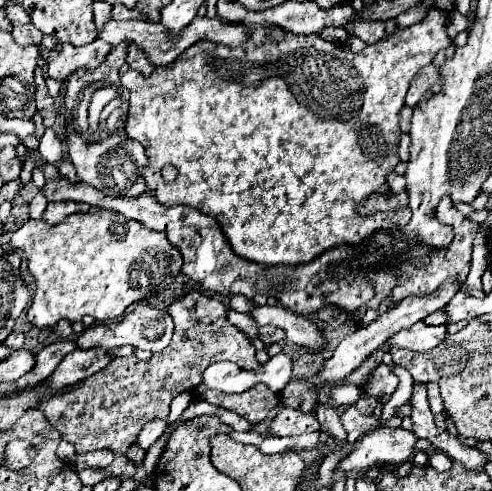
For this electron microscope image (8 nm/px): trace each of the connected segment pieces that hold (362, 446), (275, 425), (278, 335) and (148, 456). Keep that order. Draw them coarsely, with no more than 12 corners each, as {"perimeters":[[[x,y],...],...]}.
{"perimeters":[[[377,429],[359,439],[337,471],[405,463],[417,437]],[[281,407],[271,421],[271,435],[319,431],[315,411]],[[273,325],[259,327],[259,339],[265,345],[285,341],[285,331]],[[169,431],[145,453],[145,469],[153,473],[167,445]]]}

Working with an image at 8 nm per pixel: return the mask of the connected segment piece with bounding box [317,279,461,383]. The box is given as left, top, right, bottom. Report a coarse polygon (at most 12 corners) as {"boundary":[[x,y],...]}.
{"boundary":[[447,279],[409,295],[353,331],[325,361],[317,383],[339,383],[393,333],[443,309],[459,289]]}

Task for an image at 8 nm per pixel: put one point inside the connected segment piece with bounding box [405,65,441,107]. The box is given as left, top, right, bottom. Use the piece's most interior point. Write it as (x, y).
(427, 79)

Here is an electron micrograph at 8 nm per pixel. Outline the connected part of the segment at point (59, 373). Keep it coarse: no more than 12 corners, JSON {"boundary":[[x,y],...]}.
{"boundary":[[103,349],[71,351],[43,383],[53,389],[75,385],[105,369]]}

